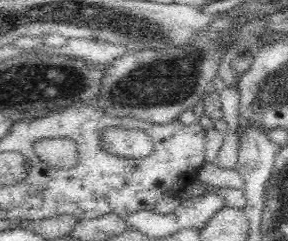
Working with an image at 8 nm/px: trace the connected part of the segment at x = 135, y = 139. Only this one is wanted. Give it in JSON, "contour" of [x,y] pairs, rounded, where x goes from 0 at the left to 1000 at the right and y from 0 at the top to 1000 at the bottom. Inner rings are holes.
{"contour":[[[389,519],[389,527],[361,535],[344,593],[365,635],[413,651],[413,660],[500,668],[542,635],[514,552],[417,519],[410,527]]]}

